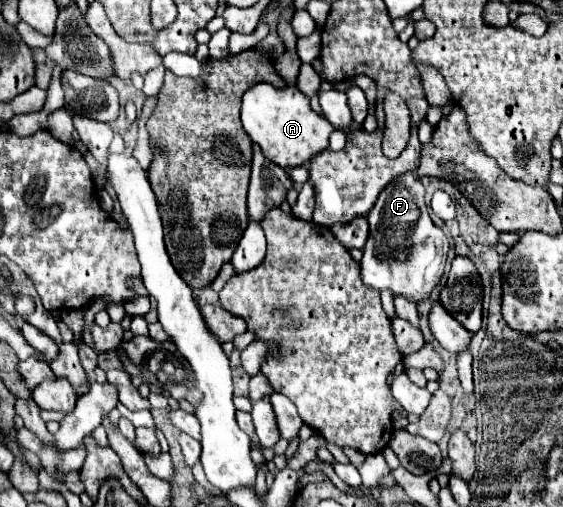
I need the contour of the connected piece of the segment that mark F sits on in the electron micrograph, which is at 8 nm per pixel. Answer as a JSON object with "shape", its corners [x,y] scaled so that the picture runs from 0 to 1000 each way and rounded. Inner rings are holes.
{"shape":[[[734,337],[712,341],[673,381],[666,404],[652,420],[659,464],[641,515],[641,550],[648,562],[673,574],[694,570],[702,582],[730,586],[737,598],[762,582],[780,558],[798,495],[794,464],[766,436],[751,381],[751,361]]]}

